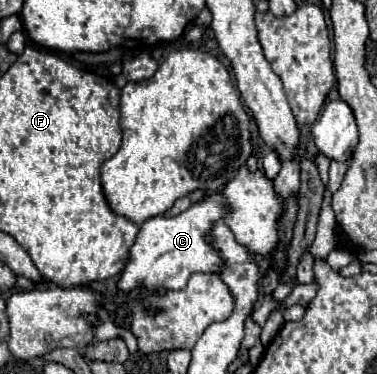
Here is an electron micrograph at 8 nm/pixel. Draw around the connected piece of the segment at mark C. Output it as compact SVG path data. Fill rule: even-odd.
M247 167L227 183L225 191L207 197L201 203L191 205L185 213L175 217L153 217L141 225L141 231L131 247L129 263L121 275L119 289L125 293L131 291L137 283L147 289L183 289L189 275L195 271L201 273L219 273L221 261L219 255L203 241L203 235L211 229L217 219L225 219L235 233L235 239L245 245L255 255L267 255L277 245L277 217L281 213L281 203L273 191L273 181L263 173L249 173Z

